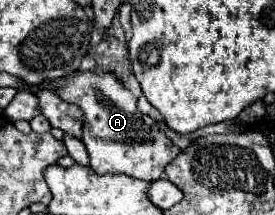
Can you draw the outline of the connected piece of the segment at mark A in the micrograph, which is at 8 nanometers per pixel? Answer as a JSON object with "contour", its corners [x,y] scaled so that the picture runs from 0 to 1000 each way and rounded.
{"contour":[[[276,330],[247,358],[102,395],[109,423],[196,423],[240,479],[269,479],[305,526],[298,665],[327,721],[327,777],[378,805],[458,805],[524,842],[567,842],[589,823],[596,777],[625,749],[655,693],[582,609],[545,535],[502,516],[502,460],[451,405],[451,386],[400,330]]]}

